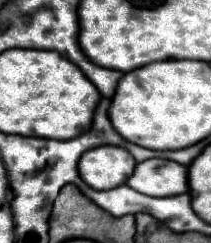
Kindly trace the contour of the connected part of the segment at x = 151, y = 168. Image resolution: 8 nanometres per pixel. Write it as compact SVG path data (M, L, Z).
M164 158L144 160L136 166L134 174L128 178L126 184L140 194L156 196L156 198L186 194L188 168Z

